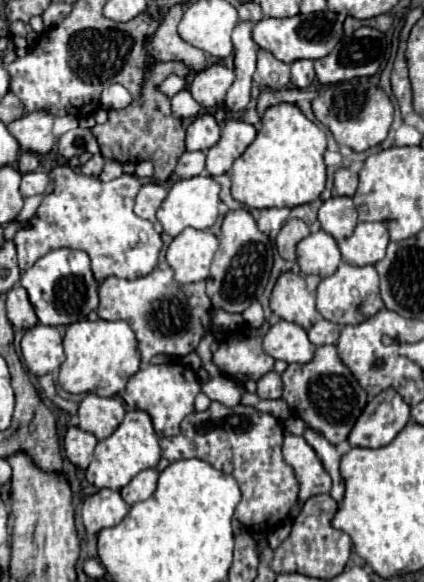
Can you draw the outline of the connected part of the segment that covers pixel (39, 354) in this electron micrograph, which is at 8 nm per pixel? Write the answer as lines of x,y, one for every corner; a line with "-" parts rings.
42,323
30,327
22,337
20,349
24,364
33,375
46,375
64,363
62,335
56,327

